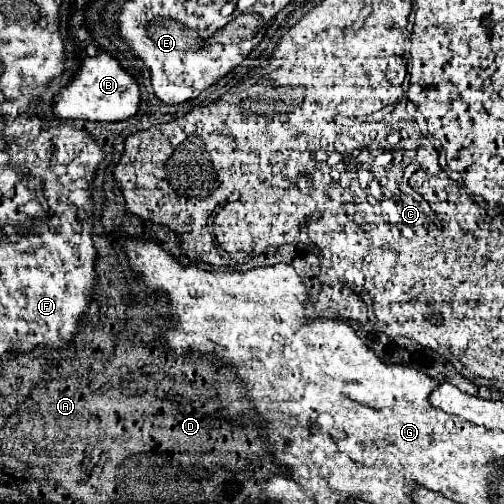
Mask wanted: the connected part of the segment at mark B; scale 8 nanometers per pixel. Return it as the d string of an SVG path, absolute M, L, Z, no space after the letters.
M107 52L97 56L85 56L79 60L79 68L67 86L63 86L53 98L53 112L63 120L125 120L139 108L139 88L133 78L119 66L119 62Z

